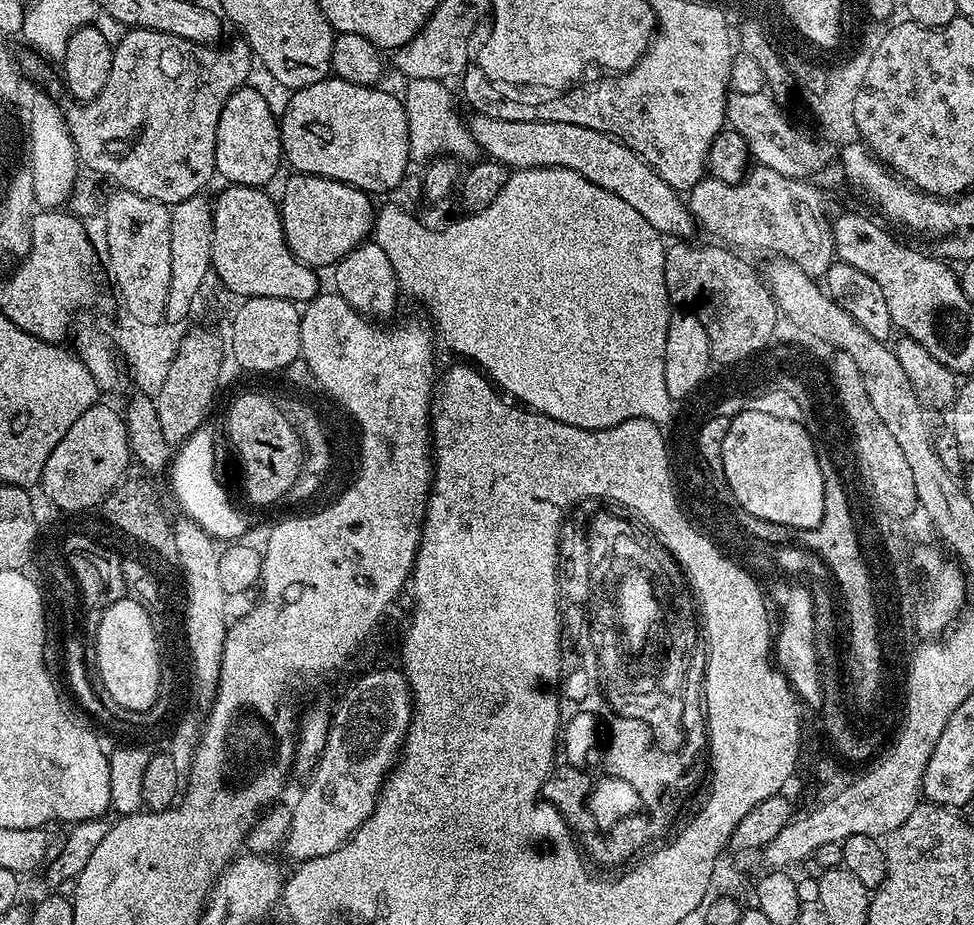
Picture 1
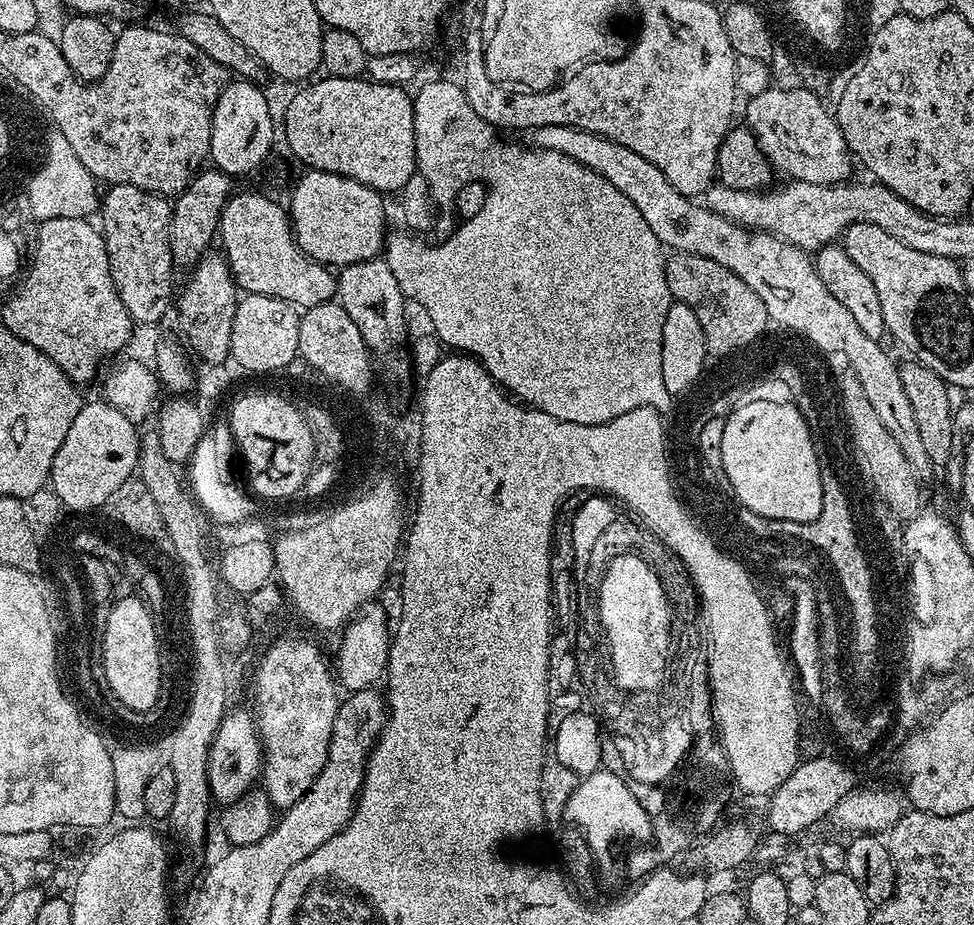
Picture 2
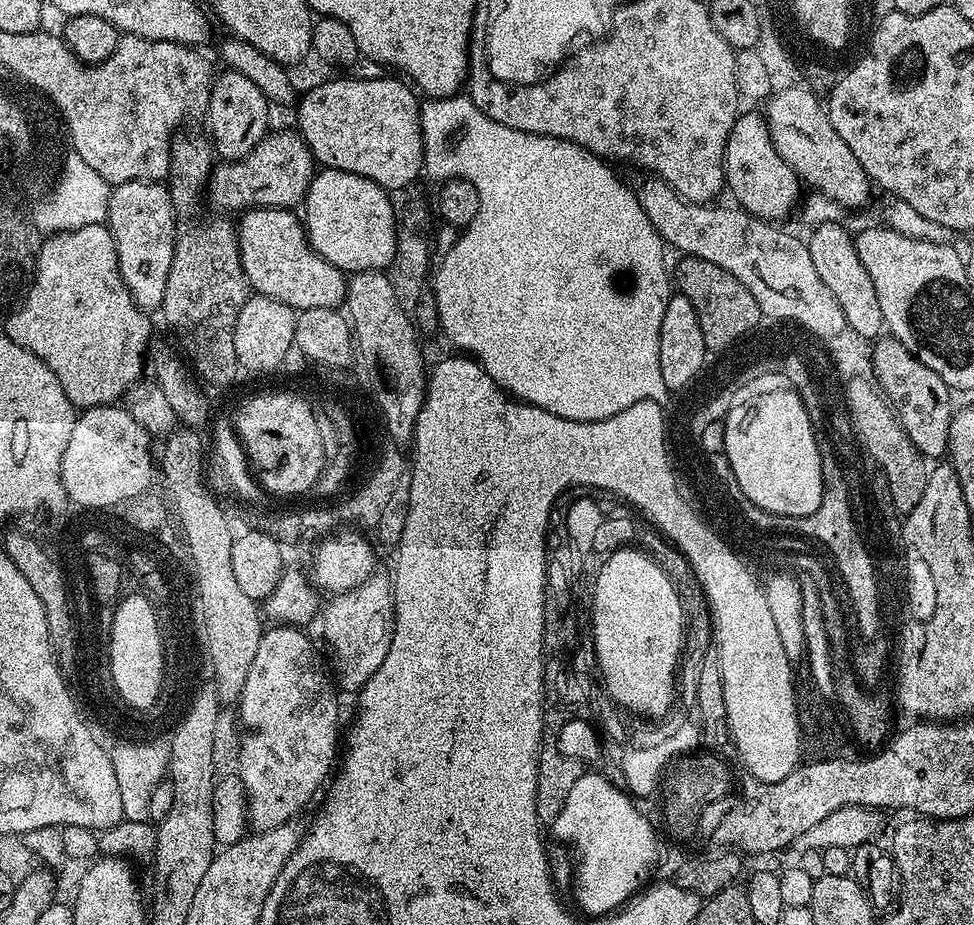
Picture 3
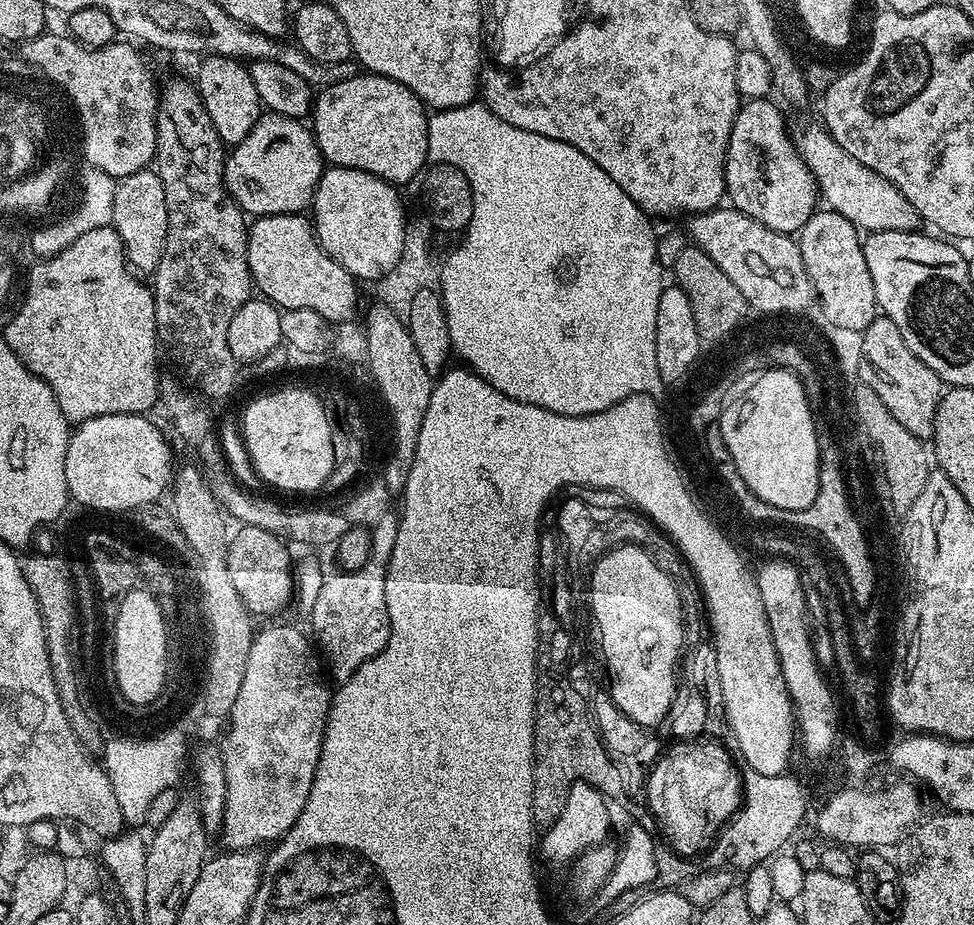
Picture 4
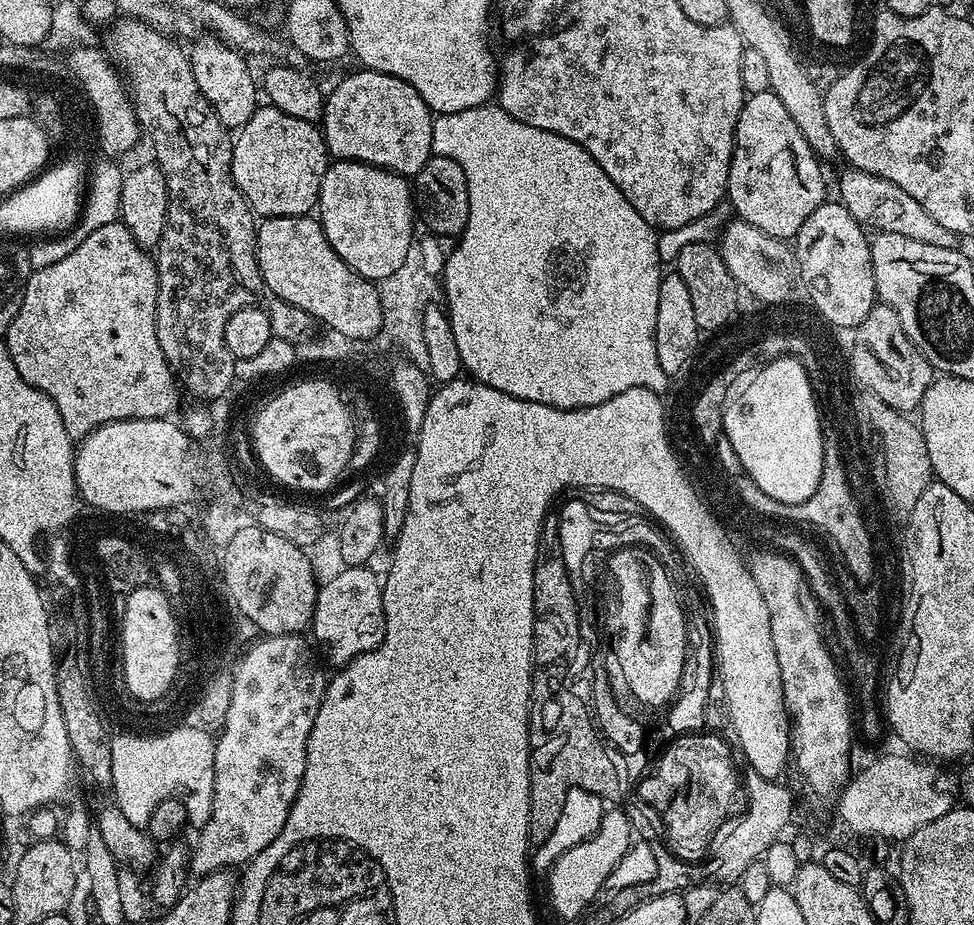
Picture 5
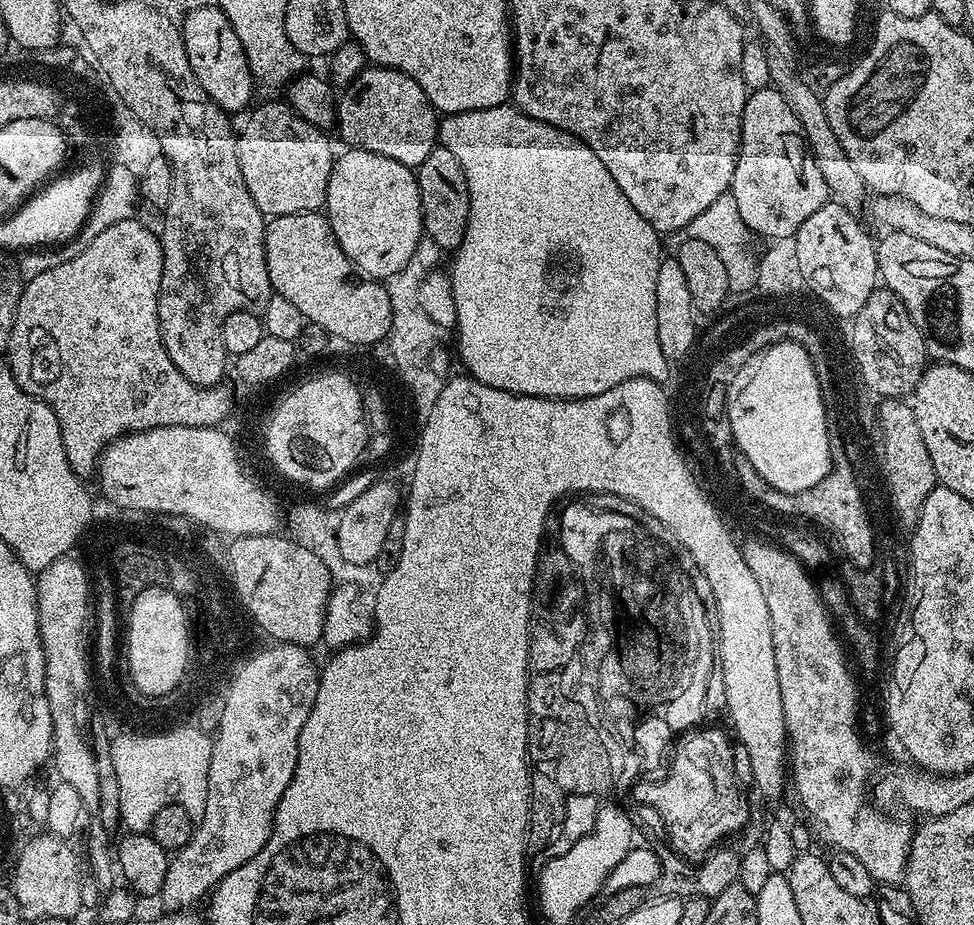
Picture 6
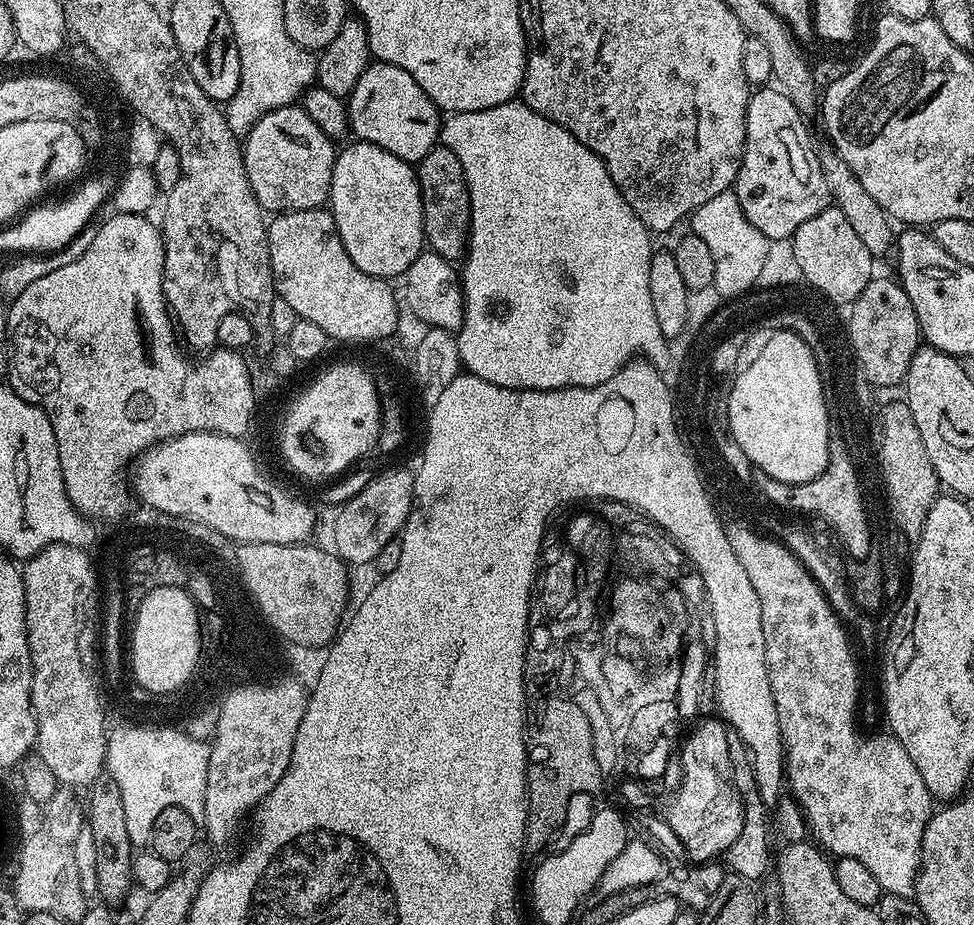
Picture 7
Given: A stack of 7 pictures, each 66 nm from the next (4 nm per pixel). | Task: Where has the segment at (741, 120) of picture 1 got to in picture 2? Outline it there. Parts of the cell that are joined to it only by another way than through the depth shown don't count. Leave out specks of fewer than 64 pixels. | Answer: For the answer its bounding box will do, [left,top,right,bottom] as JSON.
[742,86,854,184]

